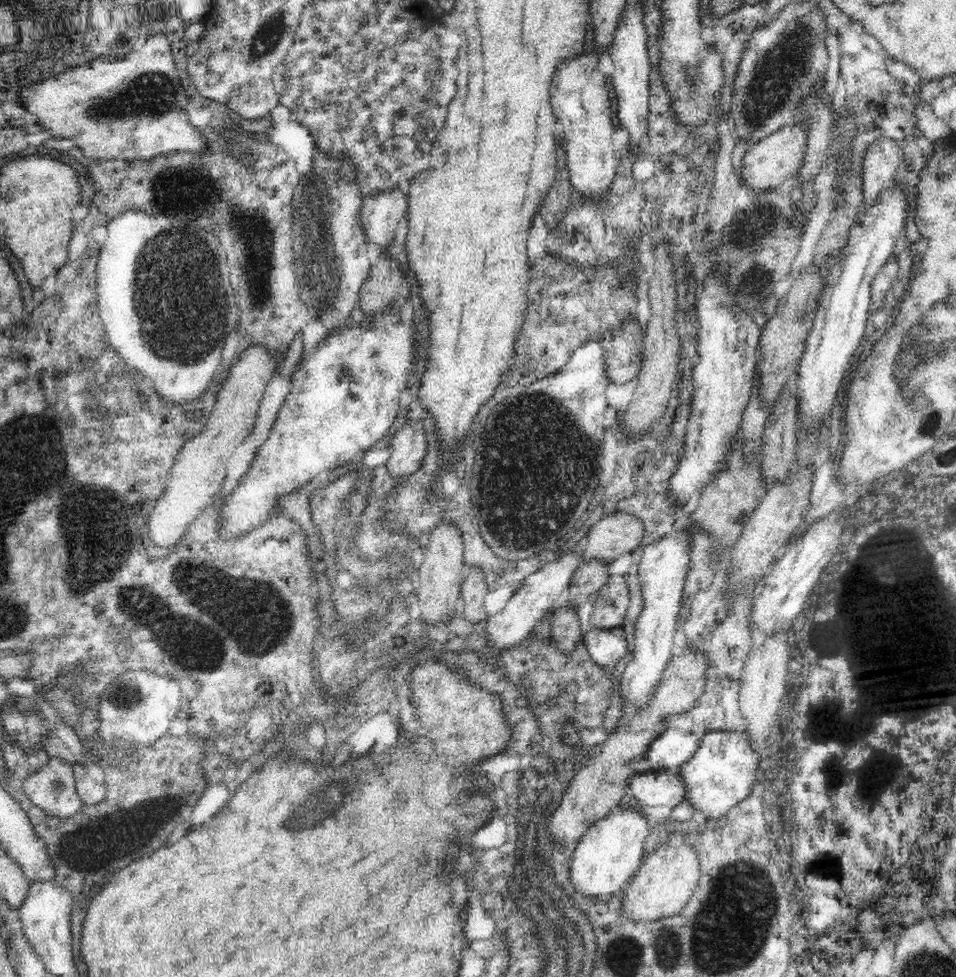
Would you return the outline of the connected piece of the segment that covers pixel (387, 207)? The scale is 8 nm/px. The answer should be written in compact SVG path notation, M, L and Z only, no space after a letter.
M393 188L392 191L378 191L363 198L361 220L367 243L387 251L395 238L400 218L408 208L408 194Z

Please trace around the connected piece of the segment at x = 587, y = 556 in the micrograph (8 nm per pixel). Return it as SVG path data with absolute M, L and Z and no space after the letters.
M618 510L593 524L587 532L588 542L583 548L582 562L605 560L608 564L624 552L633 552L644 534L639 515Z

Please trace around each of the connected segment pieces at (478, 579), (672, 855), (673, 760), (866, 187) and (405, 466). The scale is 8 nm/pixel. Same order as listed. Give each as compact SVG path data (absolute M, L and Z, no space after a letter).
M481 568L468 570L467 579L460 585L463 618L478 624L487 620L484 597L489 591L487 580Z
M686 842L677 847L666 843L658 845L644 856L635 876L621 892L623 914L631 914L631 918L644 919L660 919L680 914L700 878L699 864L697 852Z
M664 732L643 754L643 760L650 764L647 772L678 770L694 756L698 745L698 738L690 732Z
M880 137L868 144L862 158L863 195L868 206L872 207L881 198L881 192L893 186L893 179L900 171L901 157L902 149L899 150L897 140Z
M422 421L404 424L390 441L391 453L385 462L388 474L393 478L415 473L426 456L424 423Z

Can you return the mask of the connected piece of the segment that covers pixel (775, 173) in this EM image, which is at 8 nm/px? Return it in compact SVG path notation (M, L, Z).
M807 123L792 124L775 130L762 141L752 145L744 154L739 182L746 185L752 191L753 196L768 190L776 190L777 186L784 183L788 176L799 172L807 149L808 133Z

